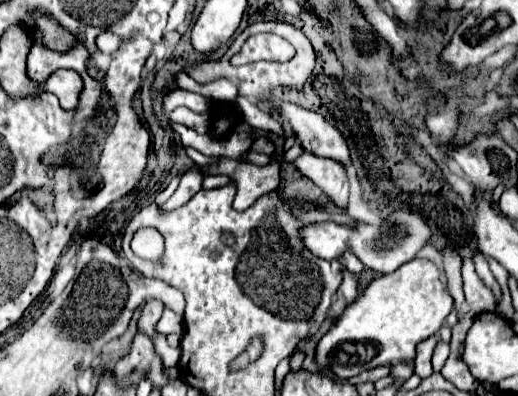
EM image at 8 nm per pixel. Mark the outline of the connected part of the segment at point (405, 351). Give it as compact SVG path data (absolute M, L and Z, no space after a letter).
M413 258L391 274L375 278L365 286L355 302L351 302L335 324L317 342L315 362L321 370L345 380L365 370L407 362L413 364L415 346L433 336L453 308L453 298L439 280L439 268L431 260Z

